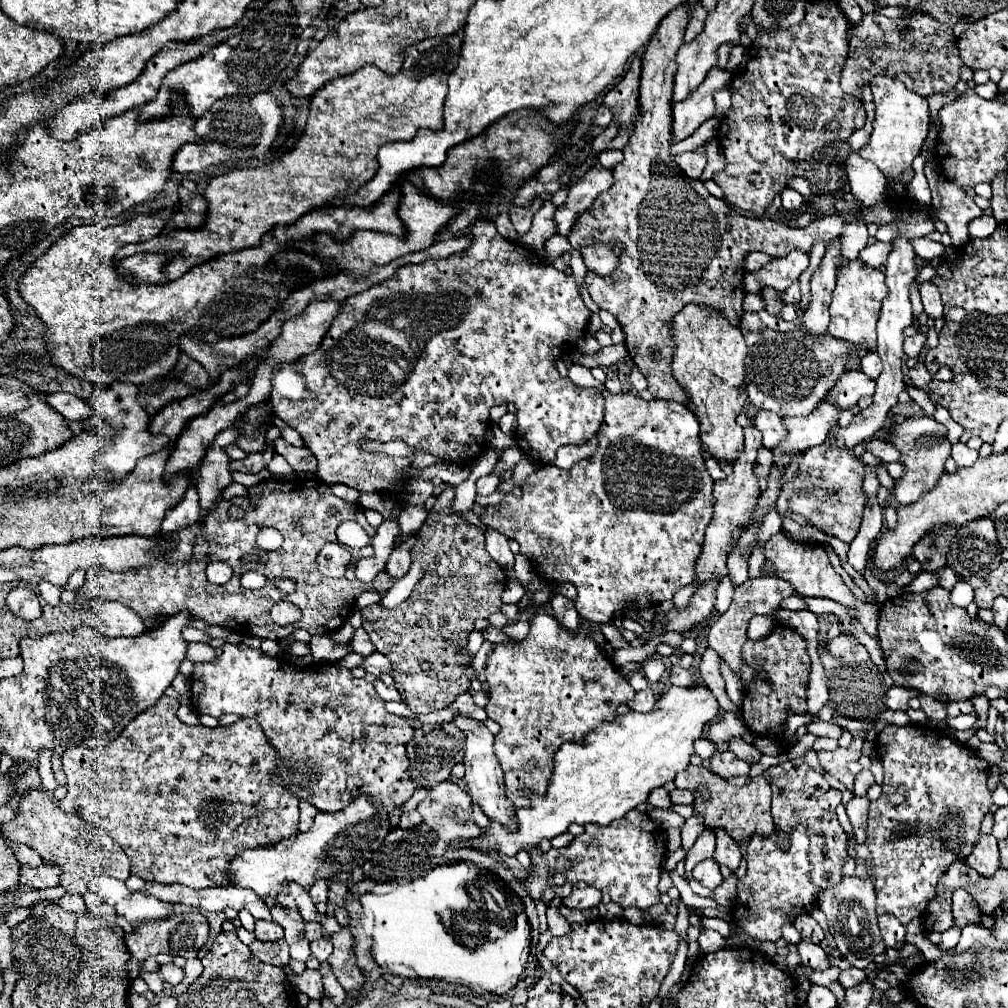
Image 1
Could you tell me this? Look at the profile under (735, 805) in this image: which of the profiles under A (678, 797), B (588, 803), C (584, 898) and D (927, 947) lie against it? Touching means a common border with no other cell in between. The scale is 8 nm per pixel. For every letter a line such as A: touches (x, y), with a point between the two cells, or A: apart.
A: touches (690, 790)
B: touches (681, 771)
C: apart
D: apart

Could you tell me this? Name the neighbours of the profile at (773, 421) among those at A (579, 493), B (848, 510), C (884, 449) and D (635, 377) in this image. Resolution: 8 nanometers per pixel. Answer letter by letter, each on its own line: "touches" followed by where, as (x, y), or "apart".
A: apart
B: apart
C: apart
D: apart

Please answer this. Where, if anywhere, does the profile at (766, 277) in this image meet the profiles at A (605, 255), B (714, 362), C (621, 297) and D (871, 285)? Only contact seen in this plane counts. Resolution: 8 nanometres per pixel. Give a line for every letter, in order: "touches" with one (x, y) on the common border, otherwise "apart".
A: apart
B: apart
C: touches (791, 251)
D: apart

